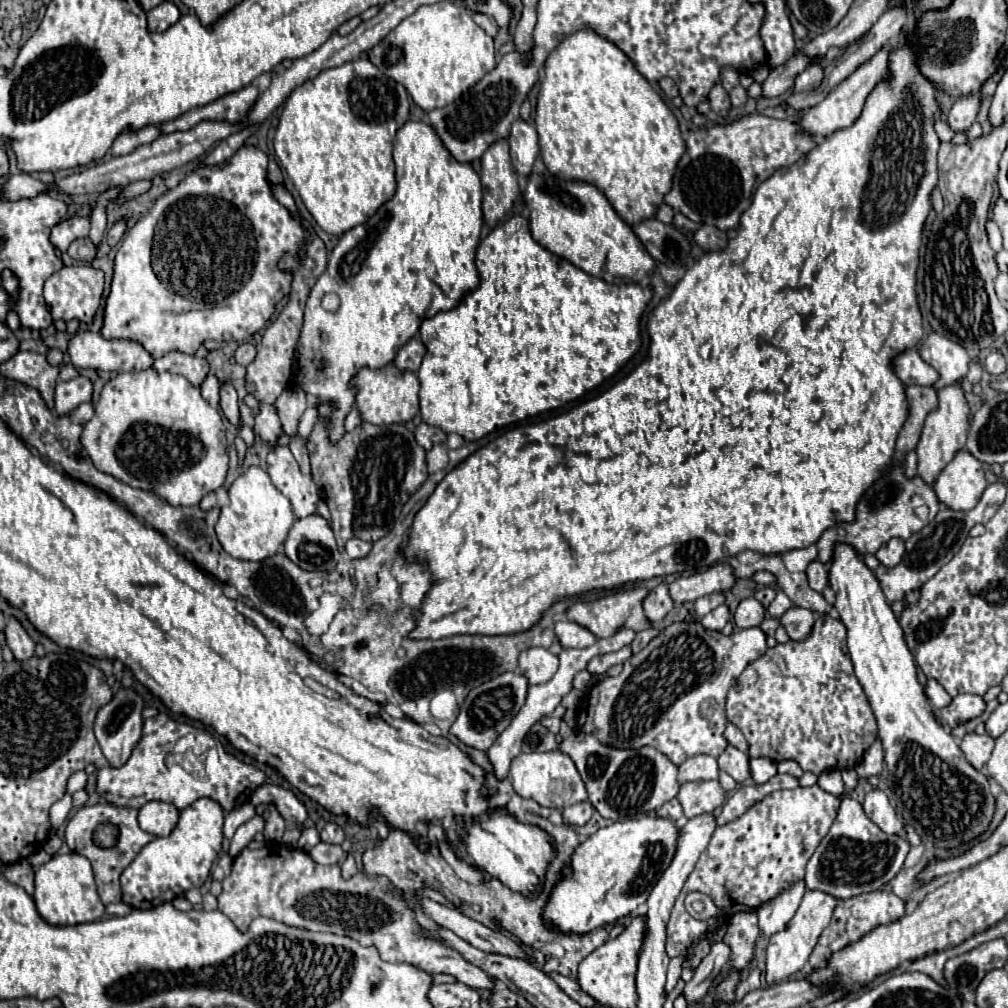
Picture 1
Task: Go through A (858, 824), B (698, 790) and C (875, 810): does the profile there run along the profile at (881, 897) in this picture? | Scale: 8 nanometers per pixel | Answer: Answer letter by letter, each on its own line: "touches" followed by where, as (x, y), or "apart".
A: touches (860, 893)
B: apart
C: apart

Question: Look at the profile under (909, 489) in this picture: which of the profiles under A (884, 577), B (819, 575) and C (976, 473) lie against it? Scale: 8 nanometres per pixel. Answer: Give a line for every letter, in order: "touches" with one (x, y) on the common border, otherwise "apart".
A: touches (925, 526)
B: touches (820, 563)
C: touches (936, 496)

